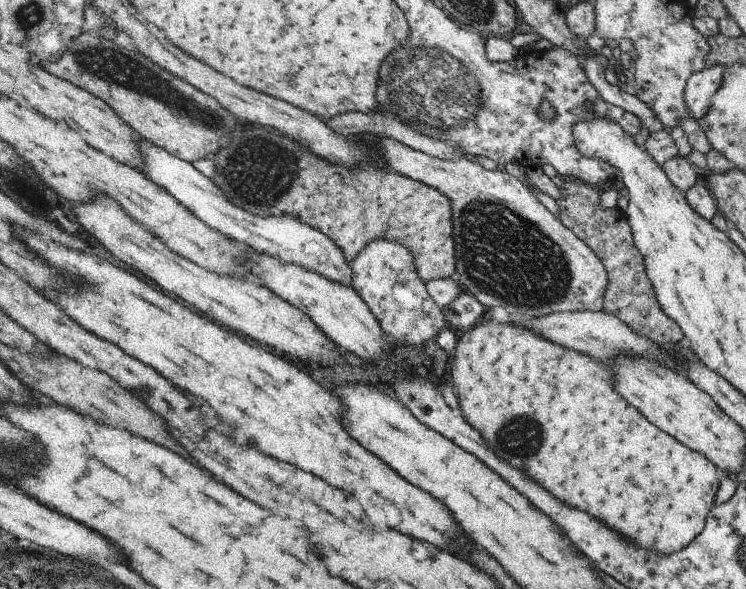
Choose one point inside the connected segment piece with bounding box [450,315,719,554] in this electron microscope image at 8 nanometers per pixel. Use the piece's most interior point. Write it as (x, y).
(637, 479)

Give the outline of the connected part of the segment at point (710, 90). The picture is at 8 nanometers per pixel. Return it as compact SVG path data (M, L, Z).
M725 65L705 67L688 79L684 91L684 100L689 113L697 121L708 113L713 94L723 81Z

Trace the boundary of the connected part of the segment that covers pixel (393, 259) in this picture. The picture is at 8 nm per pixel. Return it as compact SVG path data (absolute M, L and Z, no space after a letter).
M379 238L370 241L352 260L351 287L368 305L390 342L396 345L420 344L448 327L444 310L430 296L414 264L414 255L403 244Z

